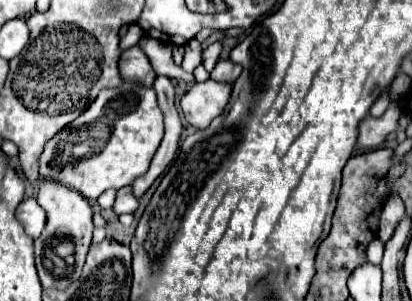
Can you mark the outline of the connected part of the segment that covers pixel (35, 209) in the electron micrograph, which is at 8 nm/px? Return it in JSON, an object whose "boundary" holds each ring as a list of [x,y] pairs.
{"boundary":[[[26,198],[20,202],[20,214],[16,210],[16,218],[24,224],[26,232],[32,238],[38,238],[46,226],[46,212],[44,208],[36,202],[36,198]]]}

